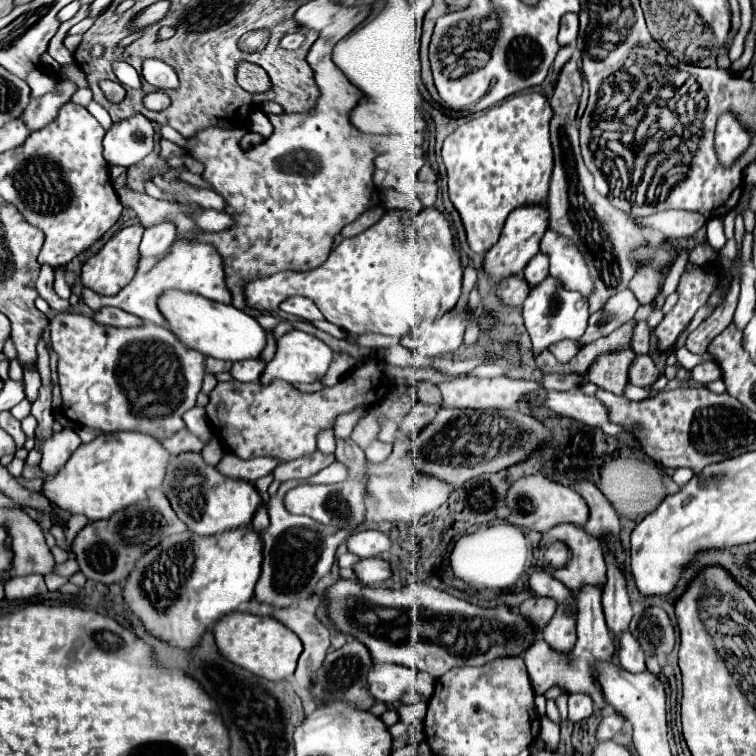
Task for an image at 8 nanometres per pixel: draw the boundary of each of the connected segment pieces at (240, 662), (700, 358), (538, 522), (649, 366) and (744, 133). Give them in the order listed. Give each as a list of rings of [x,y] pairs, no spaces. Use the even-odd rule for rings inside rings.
[[[234,611],[216,623],[214,637],[216,637],[218,651],[224,659],[268,681],[282,681],[290,677],[302,653],[302,643],[296,637],[296,633],[292,633],[288,627],[284,627],[280,621],[276,621],[270,615],[262,617],[262,615]]]
[[[678,347],[676,349],[676,359],[682,363],[682,367],[686,367],[688,371],[692,371],[696,365],[704,363],[704,361],[714,361],[714,355],[712,353],[702,353],[702,355],[696,355],[692,351],[688,351],[686,347]]]
[[[540,475],[522,477],[520,481],[516,481],[516,485],[512,485],[512,489],[508,489],[508,507],[512,509],[512,515],[508,517],[510,523],[514,523],[518,527],[540,531],[540,533],[548,533],[548,529],[562,525],[562,523],[572,523],[572,525],[584,527],[590,517],[590,509],[580,493],[576,493],[574,489],[568,489],[564,485],[556,485],[554,481],[540,477]]]
[[[636,355],[628,367],[628,383],[638,387],[648,387],[658,379],[658,369],[648,355]]]
[[[724,113],[716,125],[716,155],[724,167],[732,167],[736,159],[750,147],[754,129],[736,119],[734,113]]]

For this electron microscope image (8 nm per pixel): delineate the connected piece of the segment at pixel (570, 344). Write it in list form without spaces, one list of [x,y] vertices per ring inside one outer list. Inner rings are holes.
[[[560,341],[560,345],[552,345],[550,351],[560,363],[568,363],[578,353],[578,343],[576,341]]]

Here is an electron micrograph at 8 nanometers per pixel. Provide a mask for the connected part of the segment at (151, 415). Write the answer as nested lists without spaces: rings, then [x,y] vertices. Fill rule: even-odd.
[[[58,313],[50,319],[50,339],[52,339],[52,349],[58,353],[58,381],[60,381],[60,391],[62,391],[62,399],[64,399],[64,415],[78,425],[86,425],[86,427],[96,427],[96,429],[104,429],[108,433],[114,431],[142,431],[148,433],[156,439],[164,439],[176,431],[180,431],[184,427],[182,415],[186,411],[190,411],[196,405],[196,397],[200,393],[202,387],[202,377],[204,377],[204,355],[196,353],[194,349],[186,347],[170,329],[166,327],[158,327],[158,325],[148,325],[148,327],[136,327],[136,329],[108,329],[104,325],[96,325],[90,317],[84,315],[76,315],[76,313]]]

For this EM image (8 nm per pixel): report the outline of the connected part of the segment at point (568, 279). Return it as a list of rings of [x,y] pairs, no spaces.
[[[546,229],[540,241],[540,253],[550,259],[550,275],[560,281],[560,285],[568,291],[578,291],[586,299],[594,291],[594,281],[588,273],[588,265],[580,249],[564,235]]]

